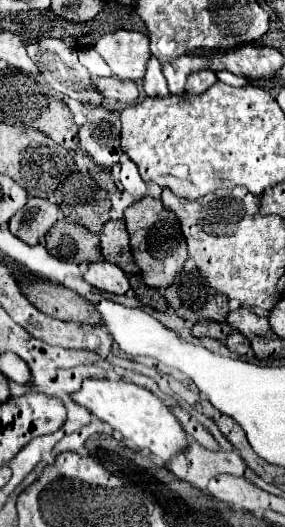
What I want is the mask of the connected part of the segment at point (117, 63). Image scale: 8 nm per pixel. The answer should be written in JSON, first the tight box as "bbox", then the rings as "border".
{"bbox":[94,30,152,80],"border":[[[116,30],[104,34],[94,44],[94,50],[120,80],[142,80],[146,62],[152,56],[148,48],[148,36],[138,30]]]}

